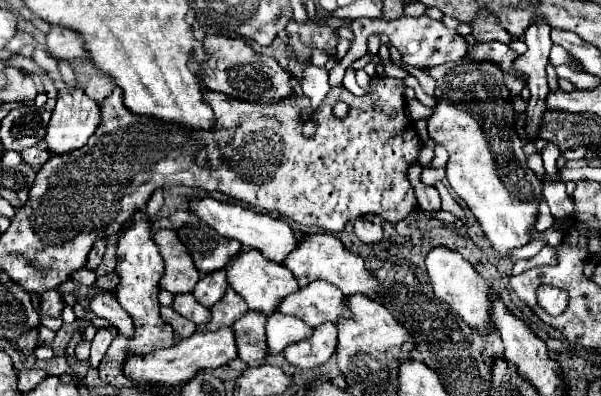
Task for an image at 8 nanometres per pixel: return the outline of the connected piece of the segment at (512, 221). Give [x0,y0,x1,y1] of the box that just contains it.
[427,62,543,256]

